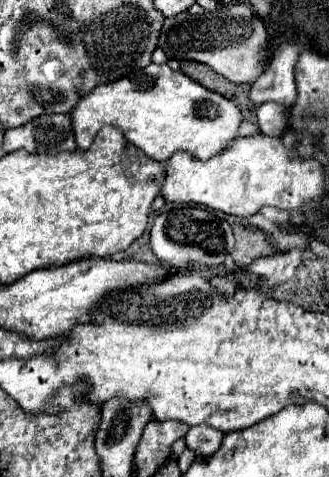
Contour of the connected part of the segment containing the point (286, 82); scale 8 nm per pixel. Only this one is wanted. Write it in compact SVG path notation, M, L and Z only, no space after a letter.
M281 44L275 50L273 62L263 72L259 80L251 86L251 102L253 106L261 106L265 102L277 102L281 106L291 106L297 100L295 88L295 64L299 60L301 46L297 44Z

